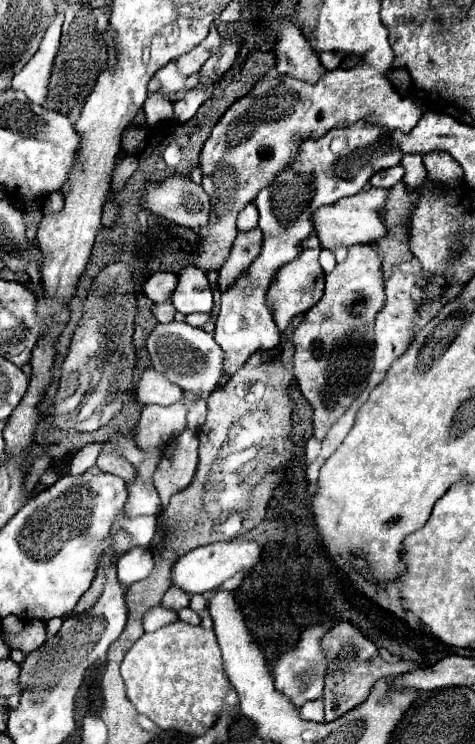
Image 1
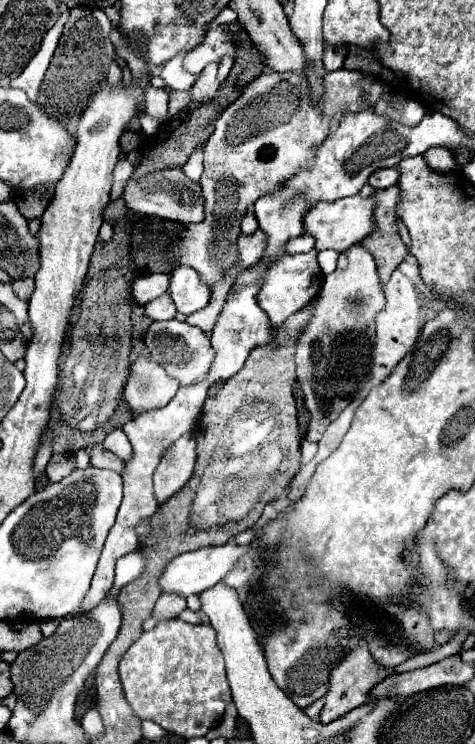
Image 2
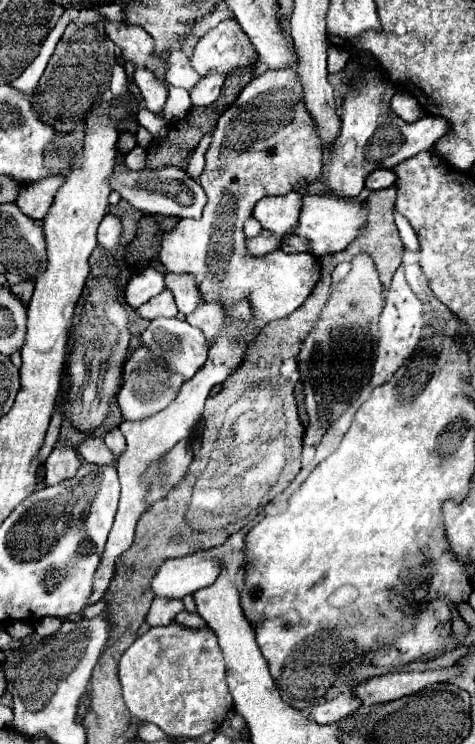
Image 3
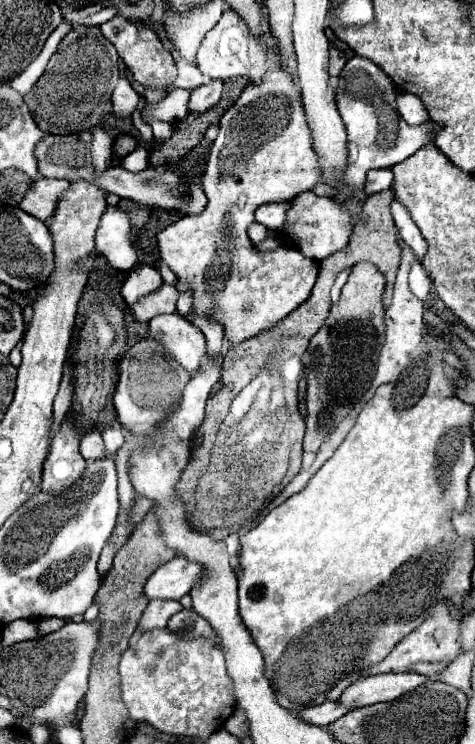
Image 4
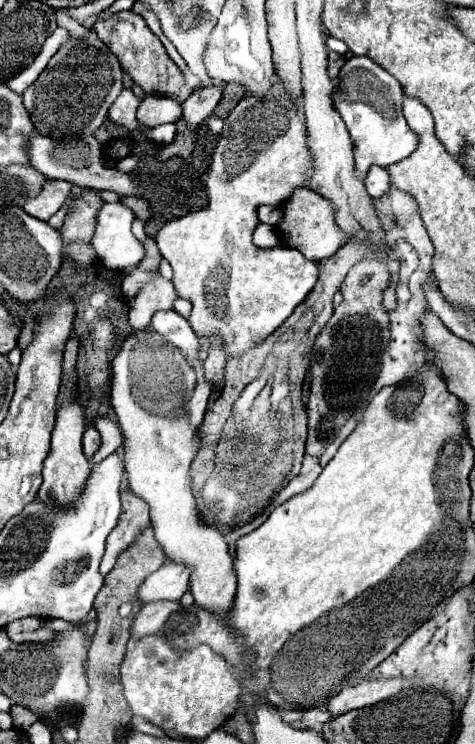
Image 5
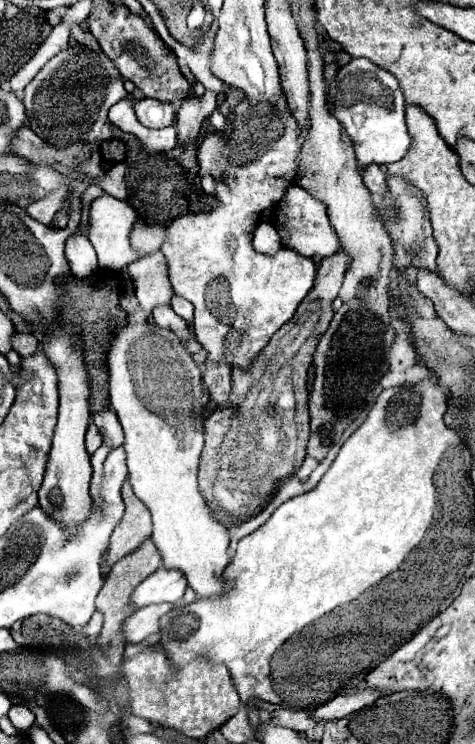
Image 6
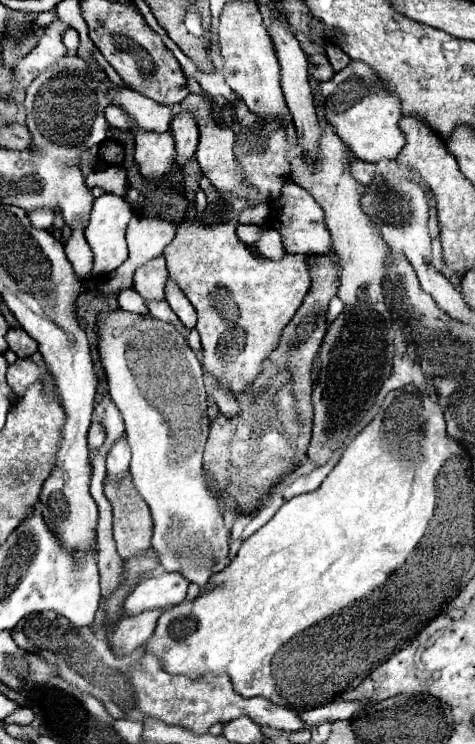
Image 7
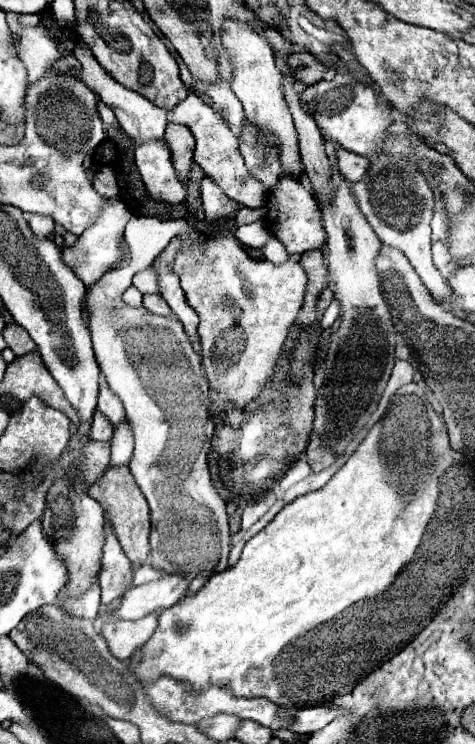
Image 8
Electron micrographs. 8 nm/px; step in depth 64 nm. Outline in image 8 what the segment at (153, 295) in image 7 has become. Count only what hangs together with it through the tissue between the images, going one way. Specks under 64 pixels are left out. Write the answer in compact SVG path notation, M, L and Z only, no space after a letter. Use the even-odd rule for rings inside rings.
M138 272L134 276L134 286L142 292L142 294L158 294L158 276L156 272Z

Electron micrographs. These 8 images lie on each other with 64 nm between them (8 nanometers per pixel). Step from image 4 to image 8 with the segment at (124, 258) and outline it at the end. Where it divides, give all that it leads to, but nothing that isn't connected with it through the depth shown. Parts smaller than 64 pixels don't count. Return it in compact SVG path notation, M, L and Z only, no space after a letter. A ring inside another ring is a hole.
M108 198L108 202L102 206L100 216L96 218L96 222L84 230L84 234L76 240L76 244L72 248L62 248L62 258L64 262L76 272L76 276L86 284L94 284L96 280L100 280L108 270L114 268L114 264L118 264L122 260L122 244L124 244L124 226L126 222L132 218L132 212L128 210L128 206L118 198Z

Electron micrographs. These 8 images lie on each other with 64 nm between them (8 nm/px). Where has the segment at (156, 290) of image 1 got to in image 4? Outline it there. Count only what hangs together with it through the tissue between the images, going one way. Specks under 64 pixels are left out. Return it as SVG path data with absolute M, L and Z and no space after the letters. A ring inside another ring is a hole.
M136 266L128 274L128 278L126 278L124 286L122 286L122 296L124 296L126 304L132 306L140 298L156 292L160 286L162 286L162 276L160 276L160 272L156 268L152 268L152 266Z

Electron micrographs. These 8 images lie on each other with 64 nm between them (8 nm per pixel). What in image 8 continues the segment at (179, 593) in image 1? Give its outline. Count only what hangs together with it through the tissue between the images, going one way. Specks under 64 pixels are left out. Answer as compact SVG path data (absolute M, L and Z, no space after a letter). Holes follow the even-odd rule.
M158 614L144 616L140 620L128 622L128 620L114 620L108 622L102 628L102 636L106 638L112 654L118 660L126 660L132 656L136 648L148 642L148 638L154 634L158 626Z

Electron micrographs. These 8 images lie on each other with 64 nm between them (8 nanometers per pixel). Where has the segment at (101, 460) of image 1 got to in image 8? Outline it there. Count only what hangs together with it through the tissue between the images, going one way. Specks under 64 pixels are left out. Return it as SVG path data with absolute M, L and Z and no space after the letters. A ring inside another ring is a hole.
M96 412L92 418L92 428L90 428L90 440L98 440L98 442L108 442L112 438L112 426L110 422Z

